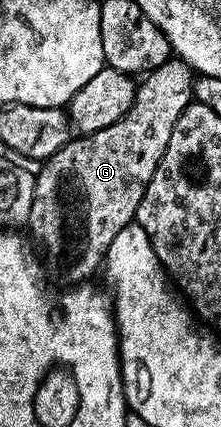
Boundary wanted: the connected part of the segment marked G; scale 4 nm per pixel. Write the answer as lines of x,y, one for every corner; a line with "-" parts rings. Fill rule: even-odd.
177,57
167,59
164,65
160,65
154,71
149,72
149,74
141,80
143,83
139,82
137,84
134,93
134,103
128,109
128,113
124,113
124,117
120,117
120,121
116,121
112,125
108,125
104,129
100,129
91,135
71,138
70,142
65,143
64,146
62,146
53,157
51,157
51,159
45,160
45,162
39,166
42,168
39,170
37,169
35,174
35,193
32,196
32,207
28,220
28,228
30,227
31,235
29,235
29,238
37,244
40,251
40,246
42,246
43,252
41,251
41,254
44,256
44,259
44,254
46,254
47,259
45,259
45,262
49,264
52,271
52,266
54,266
55,273
58,274
60,278
67,279
65,281
67,284
77,285
93,280
95,278
93,275
96,274
97,271
99,274
100,268
103,266
108,249
112,245
112,240
116,238
116,233
120,233
120,229
124,229
124,225
135,222
140,201
144,197
144,193
148,189
148,185
152,181
152,177
156,173
160,161
164,157
164,149
168,149
168,137
172,137
172,129
176,129
176,121
180,117
180,113
184,113
184,109
194,99
195,78
195,72
190,70
189,64
183,61
183,59

